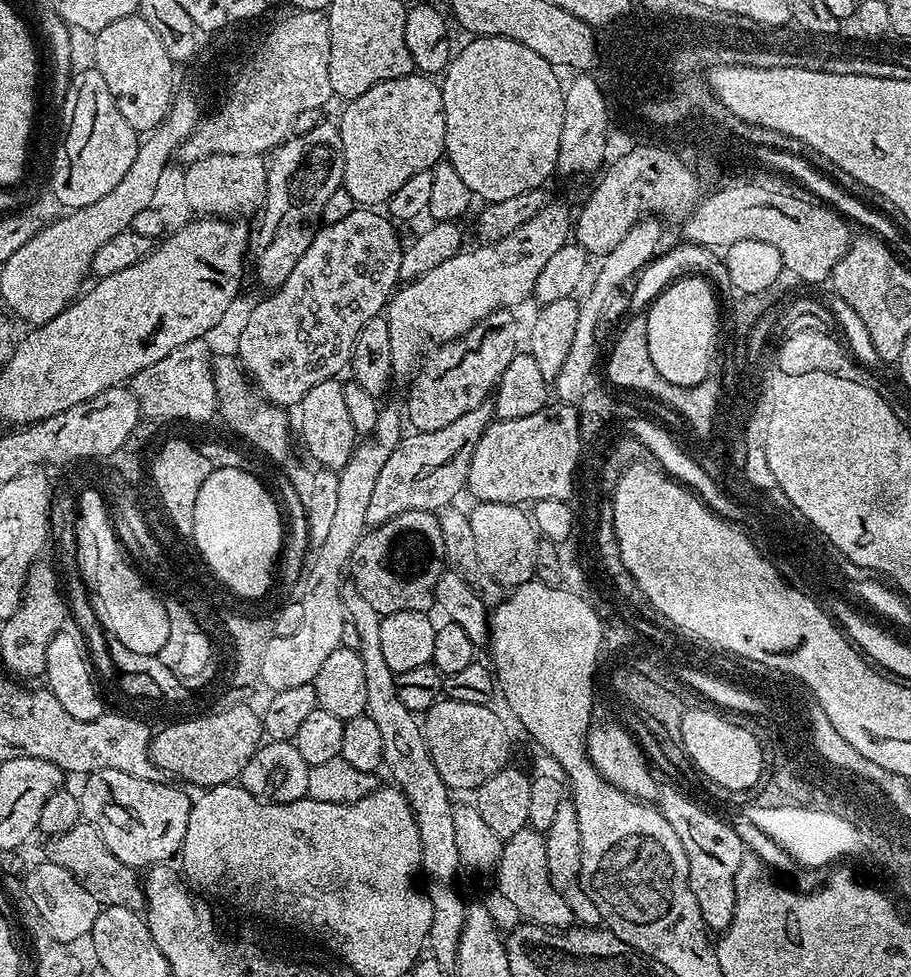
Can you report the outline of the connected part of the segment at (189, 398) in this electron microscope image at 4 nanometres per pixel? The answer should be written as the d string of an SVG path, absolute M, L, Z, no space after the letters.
M203 337L194 339L192 342L183 343L176 350L162 358L159 362L154 362L151 366L146 366L132 377L130 388L136 395L141 413L148 419L160 418L162 420L186 420L194 424L208 421L217 413L217 391L214 390L214 380L212 374L212 353L207 346L208 343Z

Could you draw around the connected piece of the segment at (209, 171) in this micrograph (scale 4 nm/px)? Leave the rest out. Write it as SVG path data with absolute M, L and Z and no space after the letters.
M214 154L187 165L184 172L184 200L193 208L193 213L204 218L248 218L252 211L264 203L264 191L268 181L268 164L264 156L235 156Z

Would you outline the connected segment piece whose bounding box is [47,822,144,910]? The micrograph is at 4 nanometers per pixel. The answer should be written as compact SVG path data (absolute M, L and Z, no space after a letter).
M86 822L78 823L74 830L66 830L66 834L51 837L47 843L47 859L50 863L62 866L62 870L70 870L70 874L74 874L76 881L86 886L90 894L94 894L100 905L126 906L137 910L144 908L144 886L137 869L118 862L118 858L110 854L110 846L102 842L102 834L94 830L94 826Z

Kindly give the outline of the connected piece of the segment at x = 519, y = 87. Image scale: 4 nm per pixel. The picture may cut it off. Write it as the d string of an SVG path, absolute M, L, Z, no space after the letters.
M478 36L457 51L442 73L442 106L444 107L444 151L458 170L462 182L470 186L473 197L481 201L514 198L526 190L547 185L558 162L558 146L564 125L564 88L556 77L557 69L544 61L534 50L526 50L513 40L501 36Z

